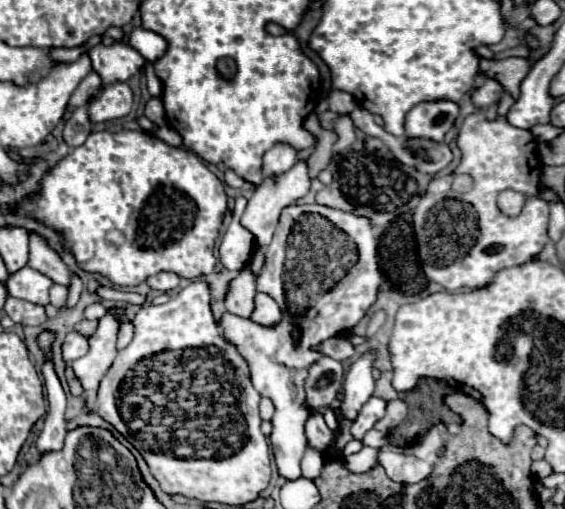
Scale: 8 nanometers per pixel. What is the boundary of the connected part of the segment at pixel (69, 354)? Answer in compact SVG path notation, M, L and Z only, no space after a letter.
M79 332L67 334L67 340L63 344L65 362L73 362L75 358L81 358L83 354L87 354L87 338L81 336Z

